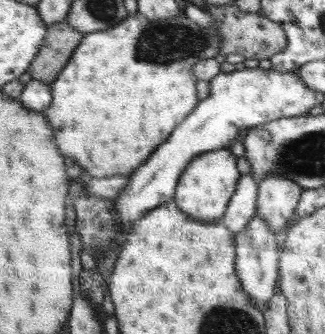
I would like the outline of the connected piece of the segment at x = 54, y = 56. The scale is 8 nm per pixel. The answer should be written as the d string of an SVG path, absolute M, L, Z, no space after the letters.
M66 20L50 25L40 51L29 67L31 79L51 84L69 63L82 39L84 33Z

